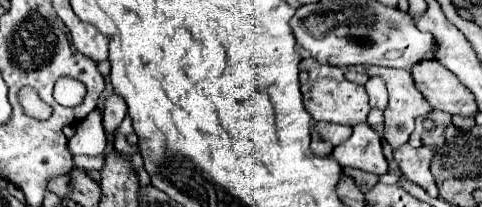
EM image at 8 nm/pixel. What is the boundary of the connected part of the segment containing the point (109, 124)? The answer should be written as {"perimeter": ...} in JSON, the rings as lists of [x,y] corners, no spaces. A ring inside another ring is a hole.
{"perimeter":[[[115,92],[109,94],[105,98],[105,108],[103,108],[103,126],[105,126],[105,130],[109,134],[113,134],[119,128],[119,124],[123,122],[125,114],[127,114],[125,100],[119,94],[115,94]]]}

